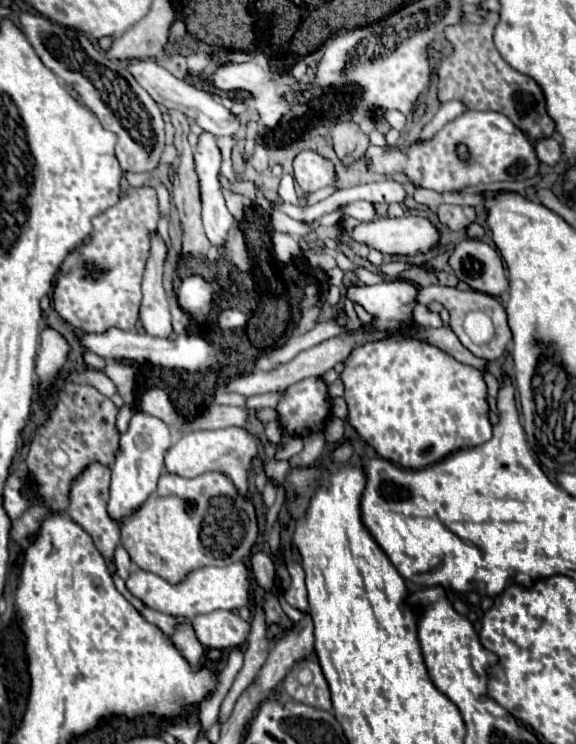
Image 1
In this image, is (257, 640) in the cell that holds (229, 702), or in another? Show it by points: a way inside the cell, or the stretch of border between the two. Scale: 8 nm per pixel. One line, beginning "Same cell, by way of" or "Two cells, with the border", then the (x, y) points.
Same cell, by way of (232, 698)

